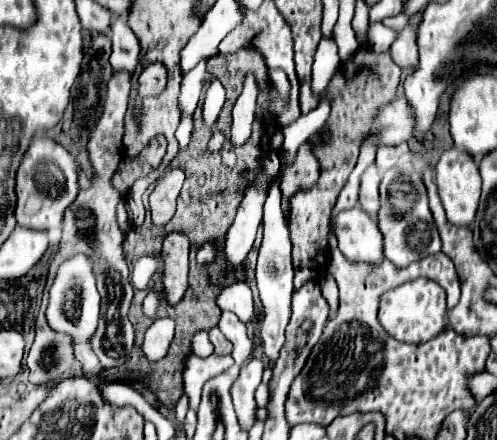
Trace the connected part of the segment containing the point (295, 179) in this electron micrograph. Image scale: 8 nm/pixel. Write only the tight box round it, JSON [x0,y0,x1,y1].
[281,142,319,222]

